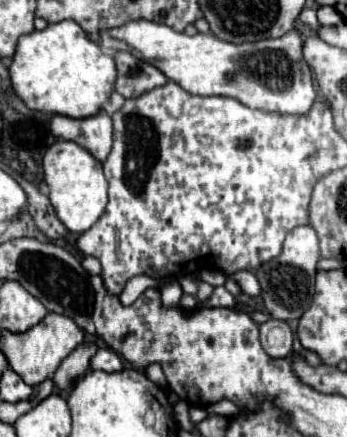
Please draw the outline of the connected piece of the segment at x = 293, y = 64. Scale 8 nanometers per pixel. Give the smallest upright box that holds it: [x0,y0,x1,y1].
[99,20,317,114]

